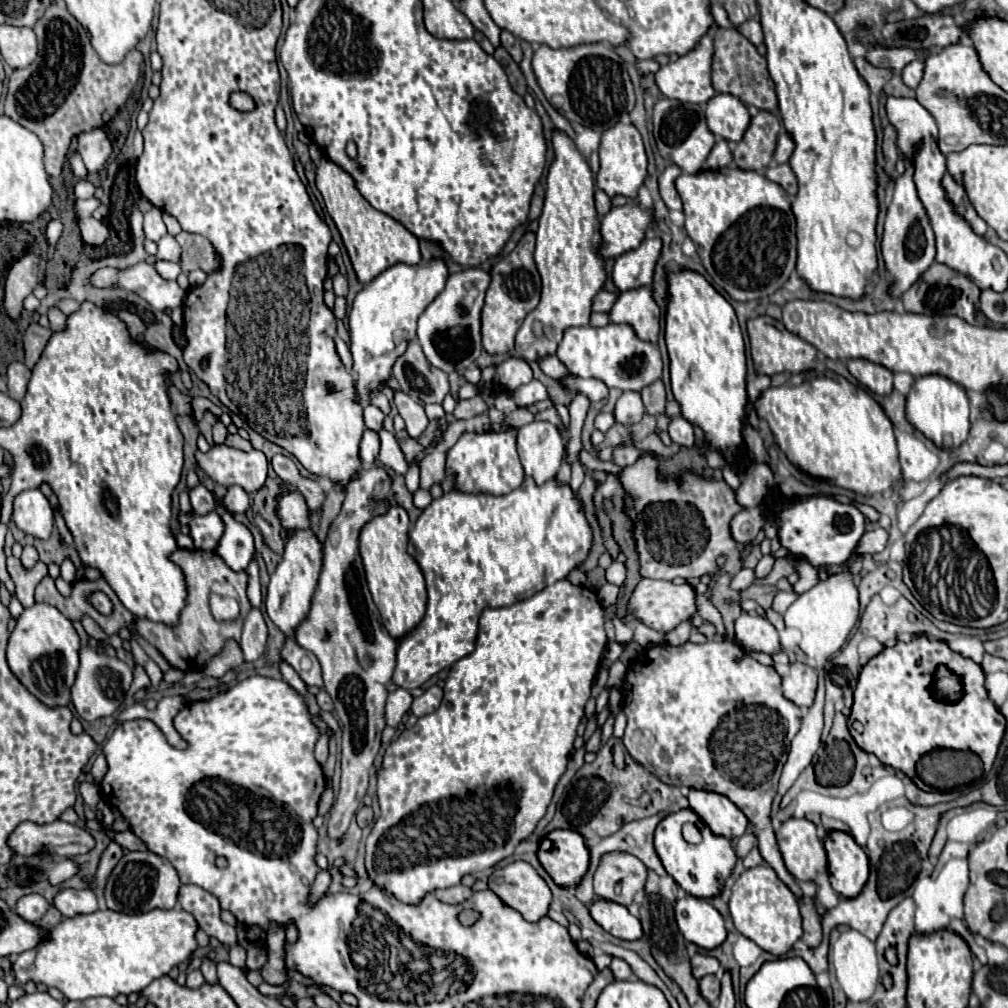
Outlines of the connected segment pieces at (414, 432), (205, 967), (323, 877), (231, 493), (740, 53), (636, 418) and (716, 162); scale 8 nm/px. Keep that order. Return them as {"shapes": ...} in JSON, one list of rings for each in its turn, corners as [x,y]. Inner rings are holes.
{"shapes":[[[[394,390],[394,404],[400,412],[400,416],[406,422],[406,430],[410,436],[418,438],[422,430],[428,426],[428,418],[424,414],[424,406],[420,406],[416,400],[412,400],[406,392]]],[[[204,958],[204,960],[202,960],[200,970],[202,970],[202,974],[204,974],[206,982],[210,982],[210,984],[216,984],[216,982],[218,982],[218,978],[216,978],[216,962],[214,962],[214,960]]],[[[322,870],[322,872],[316,876],[316,880],[314,880],[314,884],[312,884],[310,902],[312,902],[312,898],[316,900],[318,896],[322,896],[322,894],[328,890],[328,886],[330,886],[330,880],[332,880],[332,876],[330,876],[330,872],[328,872],[328,870]]],[[[230,486],[226,492],[226,498],[224,498],[224,506],[230,514],[244,514],[250,506],[248,494],[238,486]]],[[[718,28],[714,38],[714,64],[712,64],[712,86],[716,92],[732,94],[744,104],[752,104],[760,110],[778,110],[778,98],[772,82],[766,84],[766,58],[758,54],[756,46],[746,40],[734,28]]],[[[624,392],[618,402],[616,402],[616,408],[614,408],[614,418],[616,422],[620,424],[636,424],[640,422],[644,416],[644,404],[642,404],[642,398],[638,392]]],[[[718,138],[708,160],[706,160],[706,168],[710,170],[718,170],[718,168],[724,168],[724,166],[730,166],[732,164],[732,150],[728,146],[728,140],[724,138]]]]}

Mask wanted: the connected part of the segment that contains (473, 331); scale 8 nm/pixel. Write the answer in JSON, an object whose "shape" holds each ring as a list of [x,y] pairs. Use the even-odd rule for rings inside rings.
{"shape":[[[466,268],[462,272],[450,274],[446,280],[446,288],[434,298],[434,302],[420,314],[418,318],[418,342],[430,364],[444,372],[454,372],[454,368],[466,368],[466,364],[474,364],[482,352],[480,340],[480,312],[484,304],[484,292],[490,284],[490,274],[484,268]]]}

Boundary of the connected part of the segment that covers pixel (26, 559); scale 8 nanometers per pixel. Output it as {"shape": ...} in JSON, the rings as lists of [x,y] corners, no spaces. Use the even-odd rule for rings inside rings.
{"shape":[[[24,546],[24,552],[22,552],[20,560],[22,560],[24,568],[32,568],[32,566],[38,562],[38,552],[36,552],[36,548],[34,548],[34,546]]]}

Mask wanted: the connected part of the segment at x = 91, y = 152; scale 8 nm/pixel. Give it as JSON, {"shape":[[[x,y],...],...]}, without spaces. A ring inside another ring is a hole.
{"shape":[[[100,128],[84,132],[78,136],[78,154],[82,156],[88,172],[100,172],[112,154],[112,142]]]}

